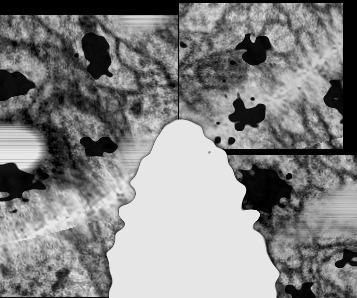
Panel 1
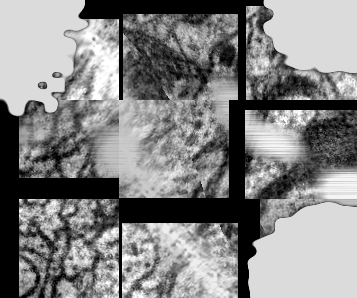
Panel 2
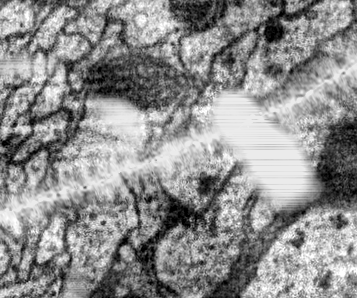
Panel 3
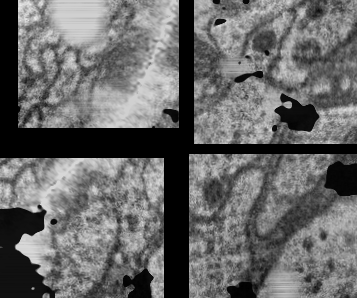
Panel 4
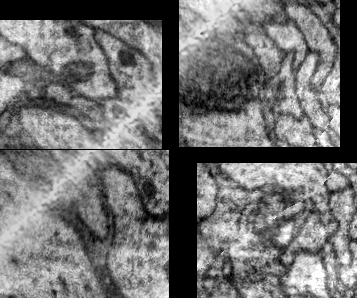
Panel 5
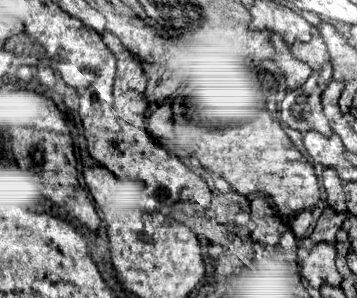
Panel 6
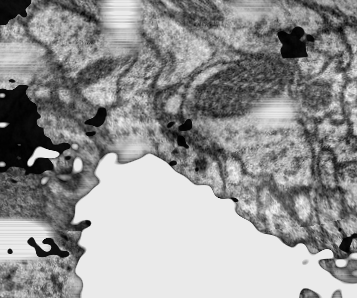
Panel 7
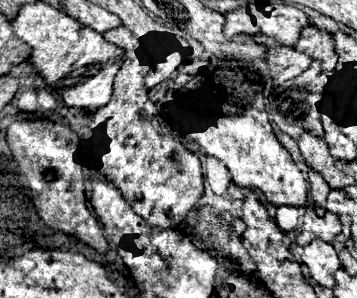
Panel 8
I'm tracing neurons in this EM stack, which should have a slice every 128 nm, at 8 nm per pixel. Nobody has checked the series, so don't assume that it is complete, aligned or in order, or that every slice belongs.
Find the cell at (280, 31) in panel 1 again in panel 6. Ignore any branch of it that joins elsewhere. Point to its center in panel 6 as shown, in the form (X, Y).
(314, 53)

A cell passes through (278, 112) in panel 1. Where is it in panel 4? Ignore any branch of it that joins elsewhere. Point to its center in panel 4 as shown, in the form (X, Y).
(57, 121)

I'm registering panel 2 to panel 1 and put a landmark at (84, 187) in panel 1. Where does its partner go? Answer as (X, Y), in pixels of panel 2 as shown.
(293, 174)

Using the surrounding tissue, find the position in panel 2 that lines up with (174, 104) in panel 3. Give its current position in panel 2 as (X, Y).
(184, 89)

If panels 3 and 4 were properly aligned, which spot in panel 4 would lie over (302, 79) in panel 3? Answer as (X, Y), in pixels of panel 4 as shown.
(334, 64)

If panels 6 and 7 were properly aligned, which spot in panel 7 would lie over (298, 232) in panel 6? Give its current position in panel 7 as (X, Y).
(305, 214)

